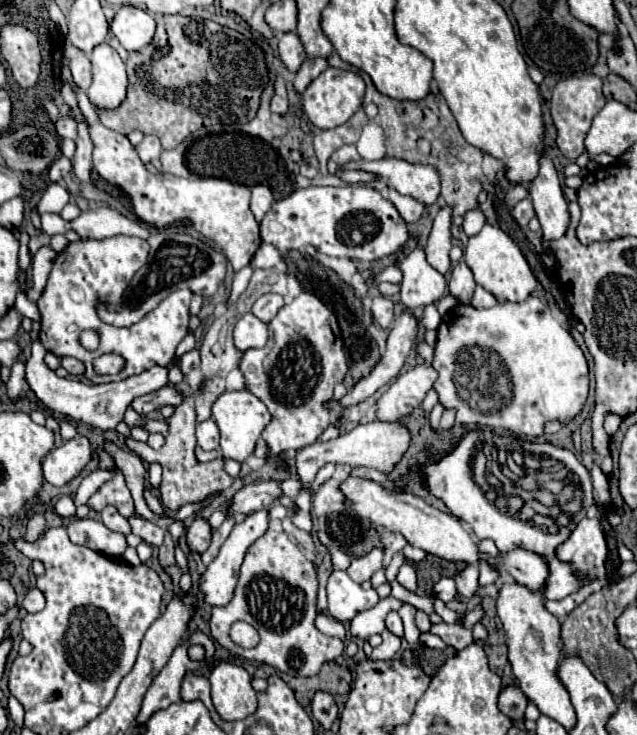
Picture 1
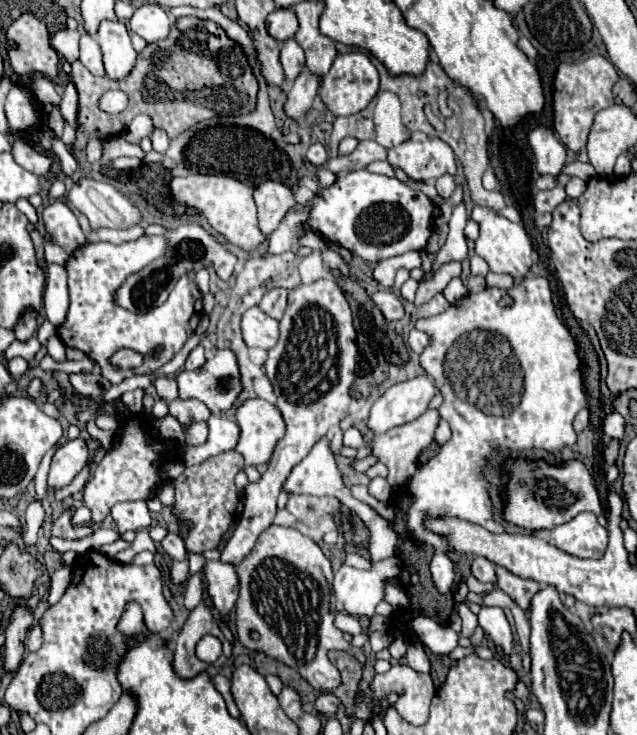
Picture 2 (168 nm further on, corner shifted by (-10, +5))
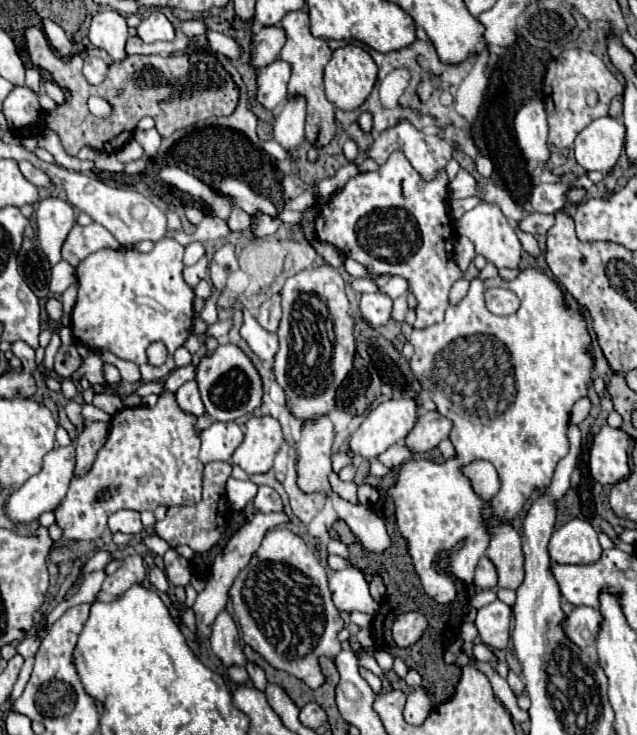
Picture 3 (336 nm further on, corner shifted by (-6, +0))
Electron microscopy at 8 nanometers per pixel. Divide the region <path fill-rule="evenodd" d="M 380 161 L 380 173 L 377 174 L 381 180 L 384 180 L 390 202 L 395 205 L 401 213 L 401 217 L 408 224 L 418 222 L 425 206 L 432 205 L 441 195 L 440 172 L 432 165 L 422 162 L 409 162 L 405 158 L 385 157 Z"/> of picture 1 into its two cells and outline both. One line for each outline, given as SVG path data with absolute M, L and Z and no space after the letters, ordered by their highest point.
M385 157L380 161L380 173L377 174L384 180L386 187L394 188L400 195L414 197L425 202L425 206L432 205L441 195L440 172L432 165L422 162L409 162L405 158Z
M387 187L387 191L390 194L390 202L395 205L396 209L401 213L401 217L408 224L419 221L422 212L425 210L425 202L418 201L414 197L400 195L394 188Z

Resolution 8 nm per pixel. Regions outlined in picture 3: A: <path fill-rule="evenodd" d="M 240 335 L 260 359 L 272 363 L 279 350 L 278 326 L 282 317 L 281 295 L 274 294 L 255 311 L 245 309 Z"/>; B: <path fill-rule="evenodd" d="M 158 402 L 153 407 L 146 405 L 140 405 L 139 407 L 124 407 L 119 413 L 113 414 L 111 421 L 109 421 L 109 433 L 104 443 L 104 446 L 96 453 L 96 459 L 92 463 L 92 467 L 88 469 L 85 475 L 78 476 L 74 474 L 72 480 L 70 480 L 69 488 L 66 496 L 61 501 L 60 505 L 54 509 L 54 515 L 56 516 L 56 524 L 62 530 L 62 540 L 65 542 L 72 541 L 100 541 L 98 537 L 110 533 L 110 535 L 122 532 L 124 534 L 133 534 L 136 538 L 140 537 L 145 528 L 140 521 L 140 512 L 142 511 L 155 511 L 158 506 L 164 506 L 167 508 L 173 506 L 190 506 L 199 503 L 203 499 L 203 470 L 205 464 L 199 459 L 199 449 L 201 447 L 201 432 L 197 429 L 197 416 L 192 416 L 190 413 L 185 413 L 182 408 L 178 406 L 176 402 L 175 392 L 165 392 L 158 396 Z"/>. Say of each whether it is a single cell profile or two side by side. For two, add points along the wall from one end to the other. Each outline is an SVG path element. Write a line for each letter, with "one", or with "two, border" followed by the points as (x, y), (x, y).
A: two, border (254, 311), (253, 315), (262, 327), (276, 332)
B: two, border (139, 512), (130, 509), (116, 510), (107, 519), (106, 527), (108, 530)

